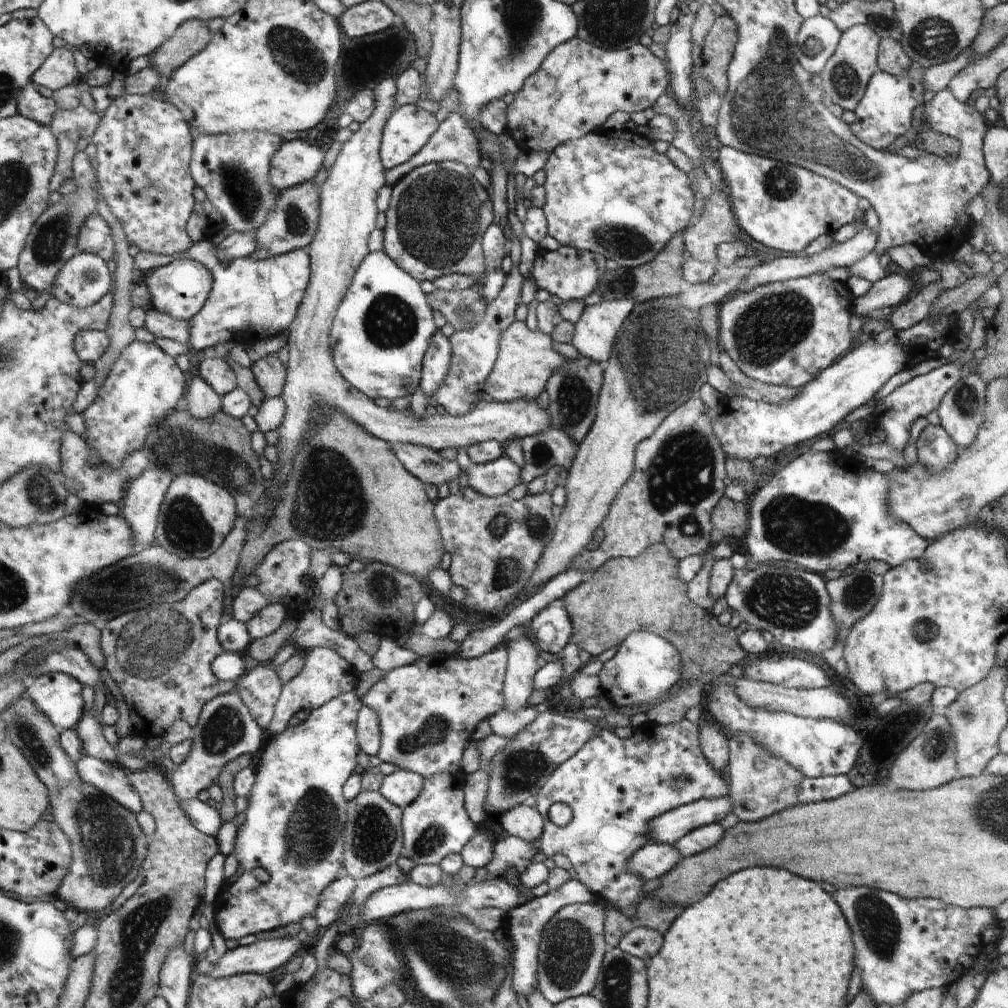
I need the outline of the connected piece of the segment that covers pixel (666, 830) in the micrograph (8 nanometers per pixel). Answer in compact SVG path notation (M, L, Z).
M729 796L714 800L700 799L688 803L658 819L650 822L648 843L674 844L684 835L712 823L719 823L722 818L732 812L732 802Z

